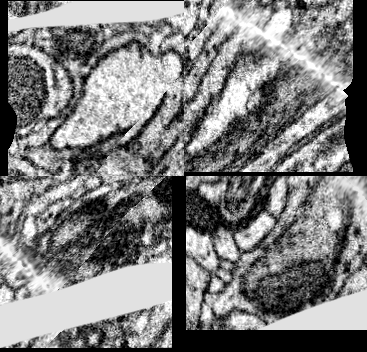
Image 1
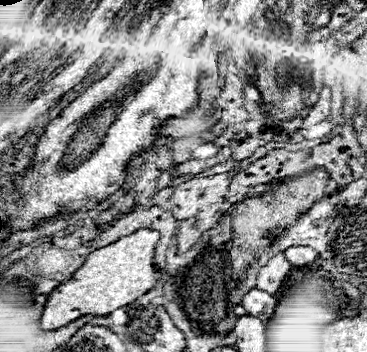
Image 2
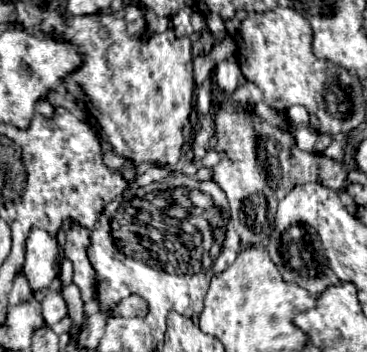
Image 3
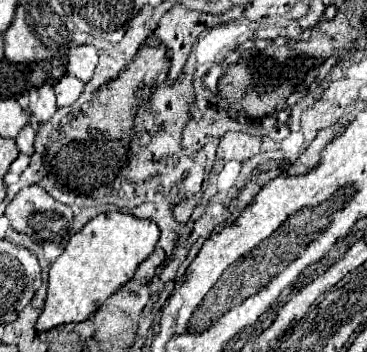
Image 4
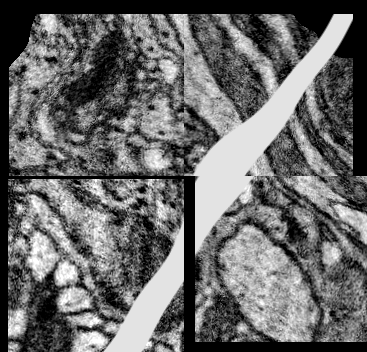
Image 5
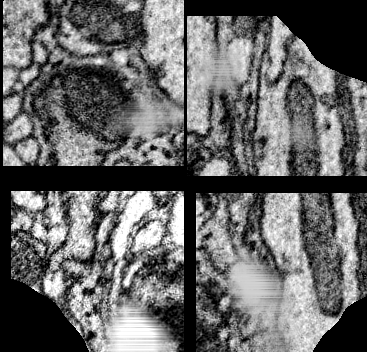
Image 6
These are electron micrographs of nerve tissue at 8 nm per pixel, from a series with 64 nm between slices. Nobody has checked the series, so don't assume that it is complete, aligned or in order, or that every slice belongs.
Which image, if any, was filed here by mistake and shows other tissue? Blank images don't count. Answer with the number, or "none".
3

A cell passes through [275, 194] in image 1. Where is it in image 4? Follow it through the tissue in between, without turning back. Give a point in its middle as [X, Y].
[81, 59]

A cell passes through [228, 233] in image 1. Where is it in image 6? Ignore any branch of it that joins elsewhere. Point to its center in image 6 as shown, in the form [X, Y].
[20, 127]

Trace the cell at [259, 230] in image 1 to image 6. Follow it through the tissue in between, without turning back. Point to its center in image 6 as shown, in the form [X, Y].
[26, 150]

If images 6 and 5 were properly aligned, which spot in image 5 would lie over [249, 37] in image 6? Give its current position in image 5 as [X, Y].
[348, 273]

